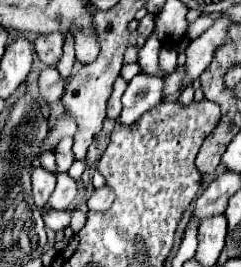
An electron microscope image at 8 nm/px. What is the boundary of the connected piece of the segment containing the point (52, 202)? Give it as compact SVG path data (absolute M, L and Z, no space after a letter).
M59 173L57 175L57 187L55 187L51 199L47 201L47 207L57 209L57 211L69 209L71 203L75 201L77 193L79 193L79 181L71 179L69 173Z

